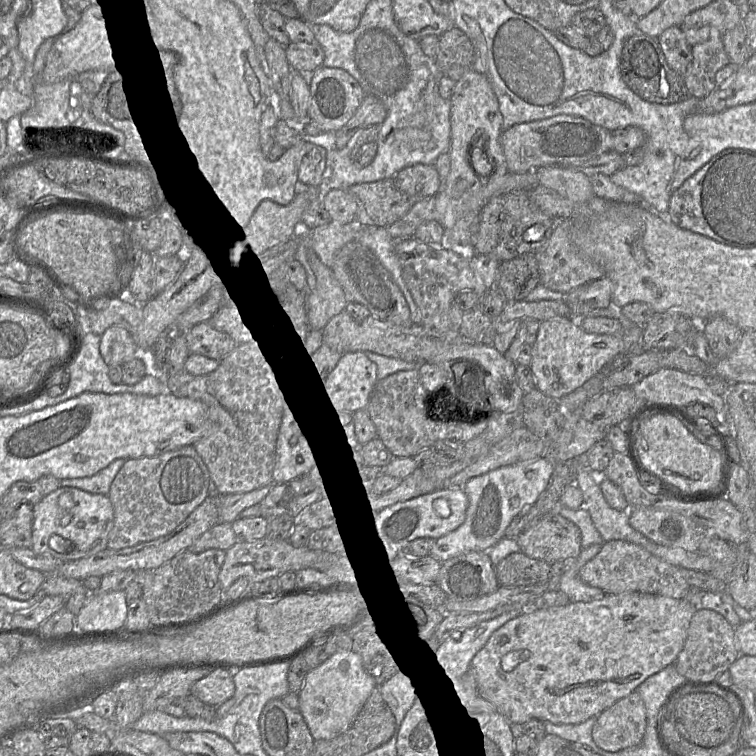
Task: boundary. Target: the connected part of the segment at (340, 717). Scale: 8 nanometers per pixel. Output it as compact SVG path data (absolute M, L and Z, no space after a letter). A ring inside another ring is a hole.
M352 650L334 653L318 667L309 671L299 694L299 711L315 741L333 739L347 731L376 687L373 678L365 671L360 655Z

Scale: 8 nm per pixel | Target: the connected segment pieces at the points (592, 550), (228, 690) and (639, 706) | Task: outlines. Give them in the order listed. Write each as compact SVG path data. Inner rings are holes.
M592 544L582 548L576 558L563 560L567 570L558 580L558 590L565 593L571 602L589 602L605 596L606 593L602 589L587 585L579 576L580 568L596 556L601 548L602 544Z
M223 669L210 671L191 686L189 694L205 704L218 707L235 693L233 675Z
M636 691L602 711L592 728L592 739L602 749L617 752L641 743L647 726L646 708Z

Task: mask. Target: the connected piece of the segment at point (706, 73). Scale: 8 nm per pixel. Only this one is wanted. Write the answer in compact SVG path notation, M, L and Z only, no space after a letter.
M722 37L692 46L692 61L683 76L690 96L701 99L713 92L716 73L730 63Z

